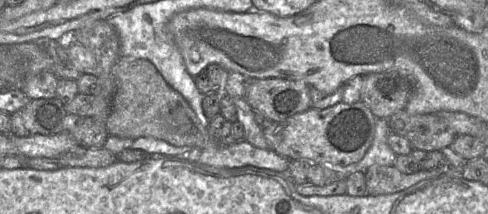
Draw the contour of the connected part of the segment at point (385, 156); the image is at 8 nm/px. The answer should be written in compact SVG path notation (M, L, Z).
M377 118L373 141L363 158L346 167L334 169L343 172L343 179L346 180L347 176L351 173L357 171L365 173L369 167L375 164L393 165L397 154L387 143L389 133L390 127L388 125L388 119Z

